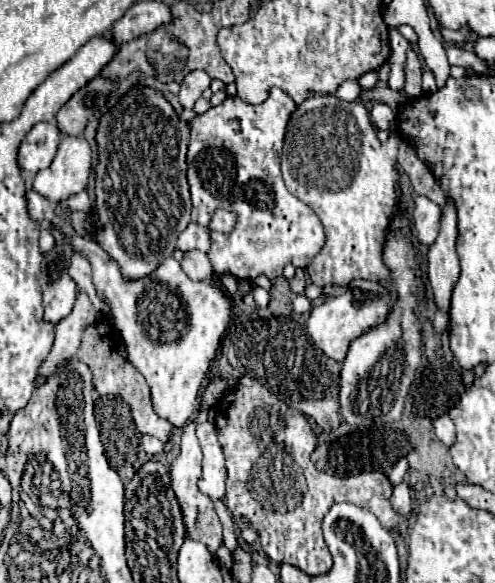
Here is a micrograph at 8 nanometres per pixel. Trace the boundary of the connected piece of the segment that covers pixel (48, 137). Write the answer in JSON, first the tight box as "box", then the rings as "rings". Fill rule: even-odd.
{"box":[18,122,60,174],"rings":[[[38,122],[20,144],[18,152],[20,168],[36,174],[46,166],[50,166],[50,162],[56,156],[58,140],[60,140],[60,130],[56,128],[54,122]]]}

